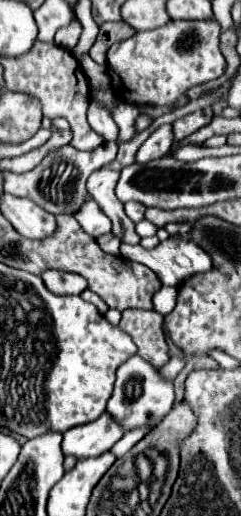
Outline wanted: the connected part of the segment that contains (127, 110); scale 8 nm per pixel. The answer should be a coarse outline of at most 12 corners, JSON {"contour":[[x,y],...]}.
{"contour":[[131,103],[110,107],[119,125],[119,141],[135,135],[139,109]]}

